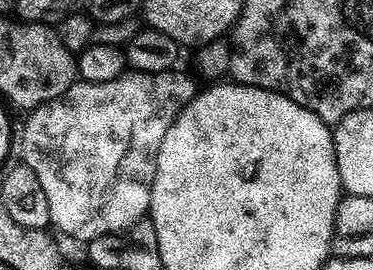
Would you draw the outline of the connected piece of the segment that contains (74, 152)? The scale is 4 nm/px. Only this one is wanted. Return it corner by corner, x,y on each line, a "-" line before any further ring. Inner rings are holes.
180,69
145,73
126,70
113,81
72,83
61,97
34,108
23,127
22,166
37,173
41,189
49,200
50,226
60,236
90,241
102,235
117,235
130,231
138,219
151,209
151,186
157,173
157,153
169,125
193,101
197,93
195,79

